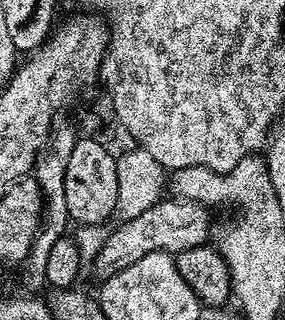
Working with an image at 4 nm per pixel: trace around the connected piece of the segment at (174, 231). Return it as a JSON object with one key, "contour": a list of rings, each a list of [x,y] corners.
{"contour":[[[163,199],[142,211],[135,218],[118,223],[118,227],[107,234],[104,247],[92,258],[97,282],[106,281],[119,271],[124,271],[145,255],[168,253],[177,256],[180,251],[203,245],[209,240],[209,208],[201,202],[185,199]]]}

